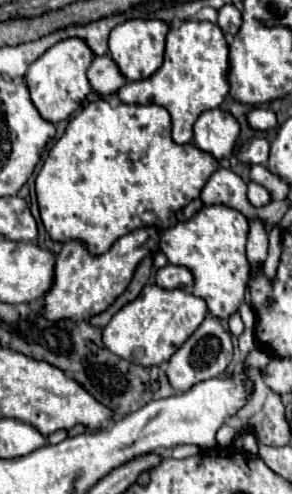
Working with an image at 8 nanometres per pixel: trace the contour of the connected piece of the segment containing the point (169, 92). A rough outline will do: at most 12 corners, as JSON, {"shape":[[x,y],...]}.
{"shape":[[217,24],[171,28],[163,66],[119,90],[163,106],[173,140],[229,92],[229,46]]}

